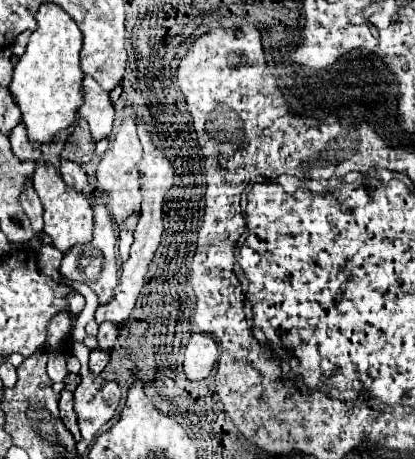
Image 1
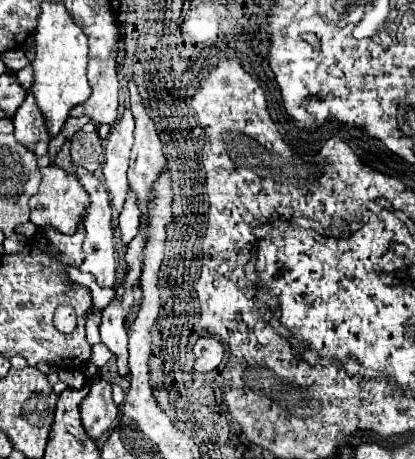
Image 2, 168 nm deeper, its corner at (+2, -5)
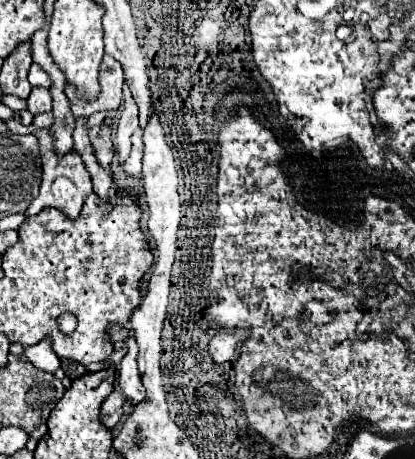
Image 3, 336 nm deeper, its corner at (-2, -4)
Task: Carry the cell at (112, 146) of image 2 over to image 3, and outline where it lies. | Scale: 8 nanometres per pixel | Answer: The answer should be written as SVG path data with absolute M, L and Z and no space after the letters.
M127 93L125 99L123 99L123 105L119 109L119 125L117 125L117 131L115 131L115 143L117 143L121 165L125 163L125 159L129 157L129 151L131 151L129 137L139 127L139 117L137 115L139 115L137 105L135 105L131 93Z

